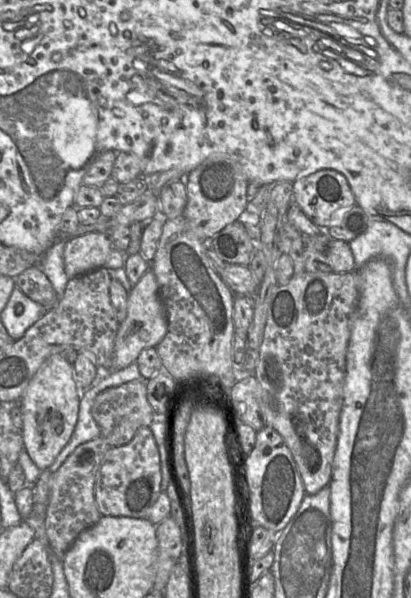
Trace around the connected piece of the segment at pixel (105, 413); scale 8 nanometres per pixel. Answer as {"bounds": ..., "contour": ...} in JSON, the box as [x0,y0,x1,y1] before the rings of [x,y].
{"bounds":[91,378,158,447],"contour":[[[142,378],[100,392],[93,401],[91,414],[101,437],[111,447],[128,444],[140,427],[149,427],[158,418],[148,402],[146,380]]]}

